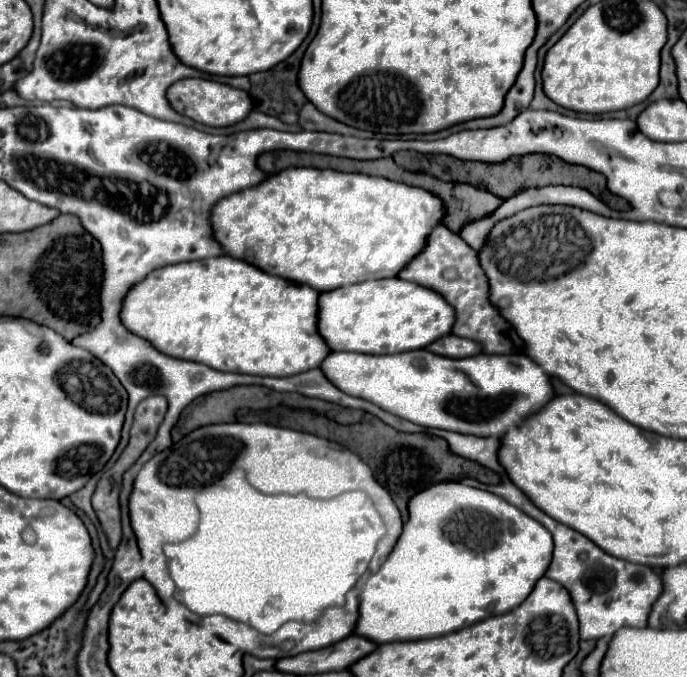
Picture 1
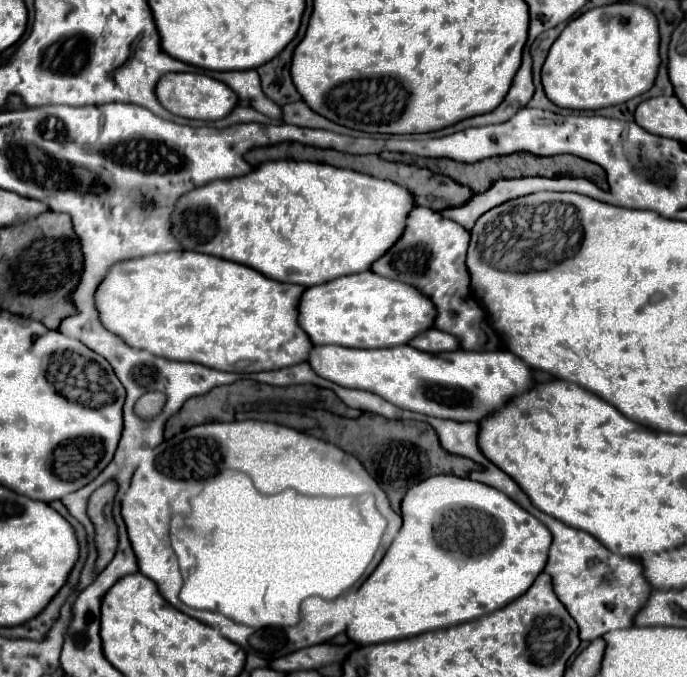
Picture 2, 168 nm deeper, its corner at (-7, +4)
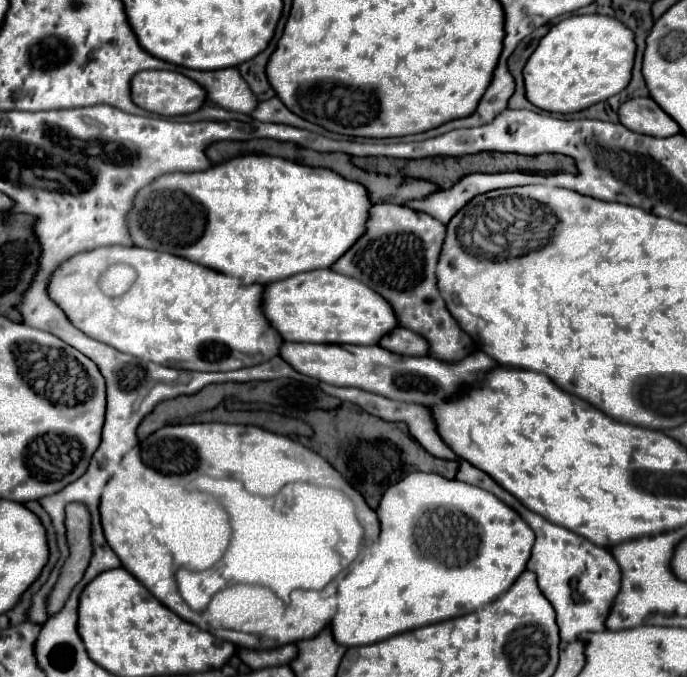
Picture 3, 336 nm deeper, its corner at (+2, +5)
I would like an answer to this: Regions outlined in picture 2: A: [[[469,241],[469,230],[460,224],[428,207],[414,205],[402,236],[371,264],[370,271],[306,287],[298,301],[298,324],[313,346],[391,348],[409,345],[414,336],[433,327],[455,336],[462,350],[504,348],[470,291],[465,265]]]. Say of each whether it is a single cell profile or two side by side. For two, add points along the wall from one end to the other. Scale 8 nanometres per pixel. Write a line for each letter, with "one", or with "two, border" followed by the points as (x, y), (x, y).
A: two, border (370, 271), (415, 287), (425, 295), (436, 312), (432, 326)

